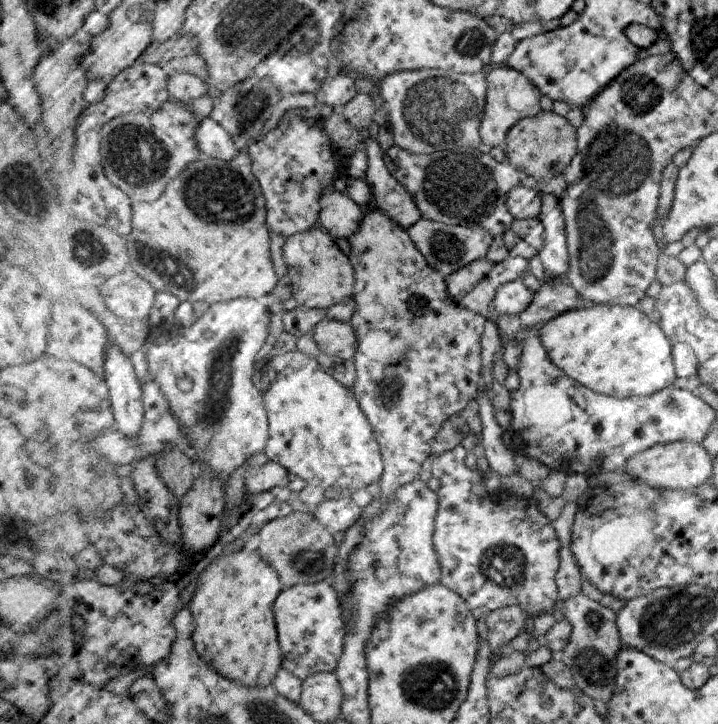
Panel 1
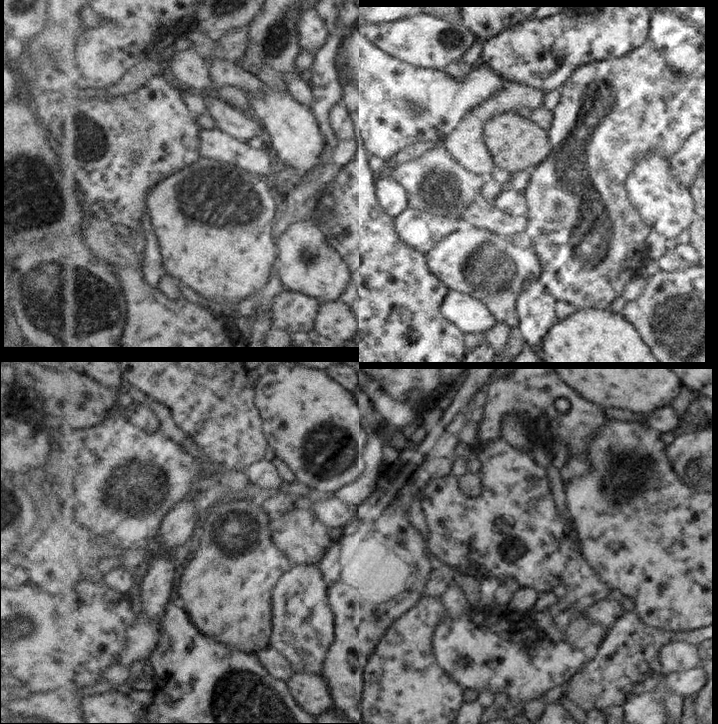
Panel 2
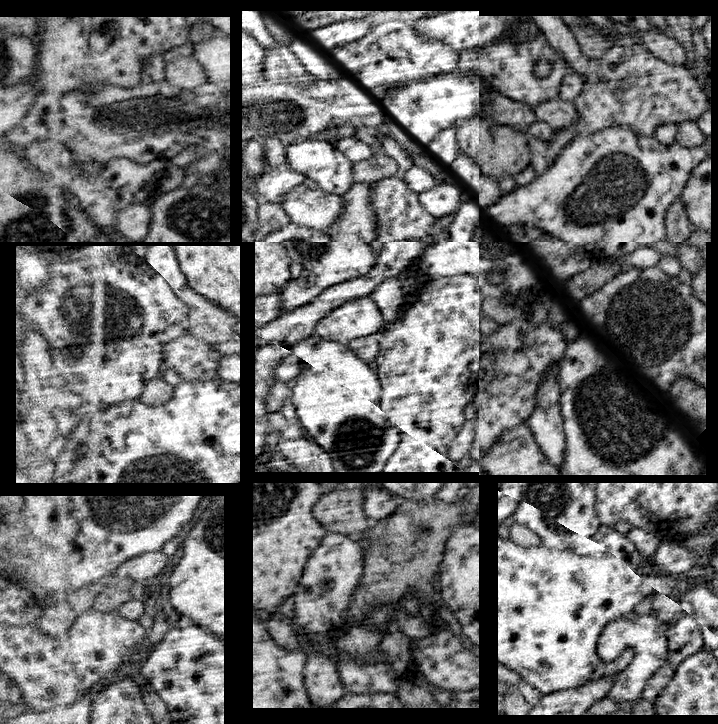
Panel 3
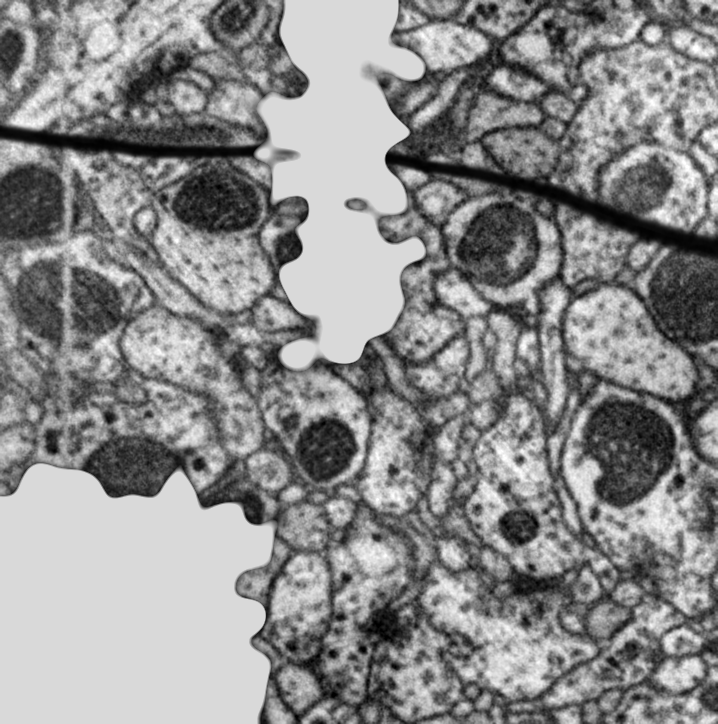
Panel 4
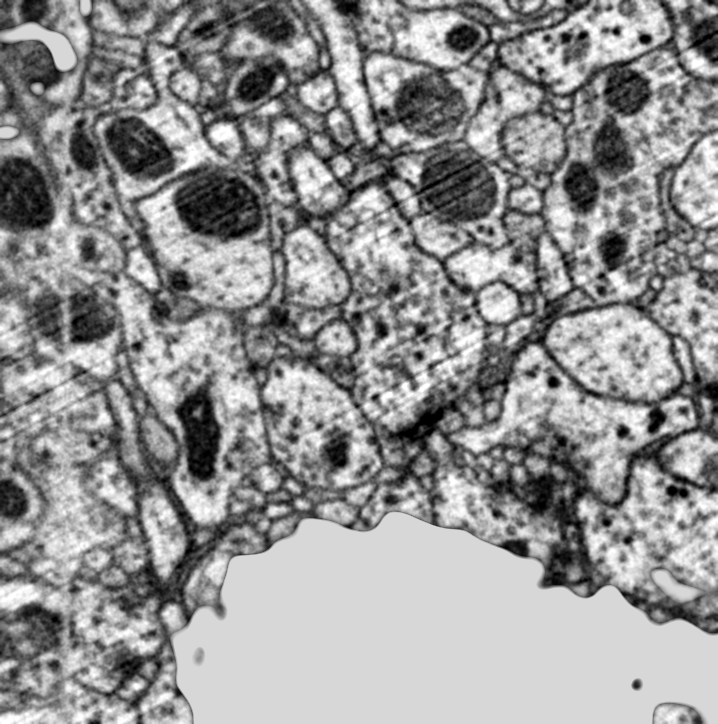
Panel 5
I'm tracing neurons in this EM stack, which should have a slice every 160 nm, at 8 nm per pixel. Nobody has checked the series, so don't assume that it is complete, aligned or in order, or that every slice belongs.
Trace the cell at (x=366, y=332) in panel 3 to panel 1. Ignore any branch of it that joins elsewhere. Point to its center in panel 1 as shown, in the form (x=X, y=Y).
(x=340, y=339)

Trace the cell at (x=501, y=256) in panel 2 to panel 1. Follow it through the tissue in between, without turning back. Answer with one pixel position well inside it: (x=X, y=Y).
(x=475, y=285)

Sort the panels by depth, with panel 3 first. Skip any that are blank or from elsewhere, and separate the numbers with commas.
3, 4, 2, 5, 1

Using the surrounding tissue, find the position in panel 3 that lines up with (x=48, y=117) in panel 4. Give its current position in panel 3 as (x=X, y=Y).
(x=40, y=100)

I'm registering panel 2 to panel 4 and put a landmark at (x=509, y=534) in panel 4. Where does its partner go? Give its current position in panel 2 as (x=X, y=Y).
(x=501, y=546)

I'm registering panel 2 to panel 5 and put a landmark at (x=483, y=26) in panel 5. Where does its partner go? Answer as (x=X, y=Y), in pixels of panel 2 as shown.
(x=469, y=32)

